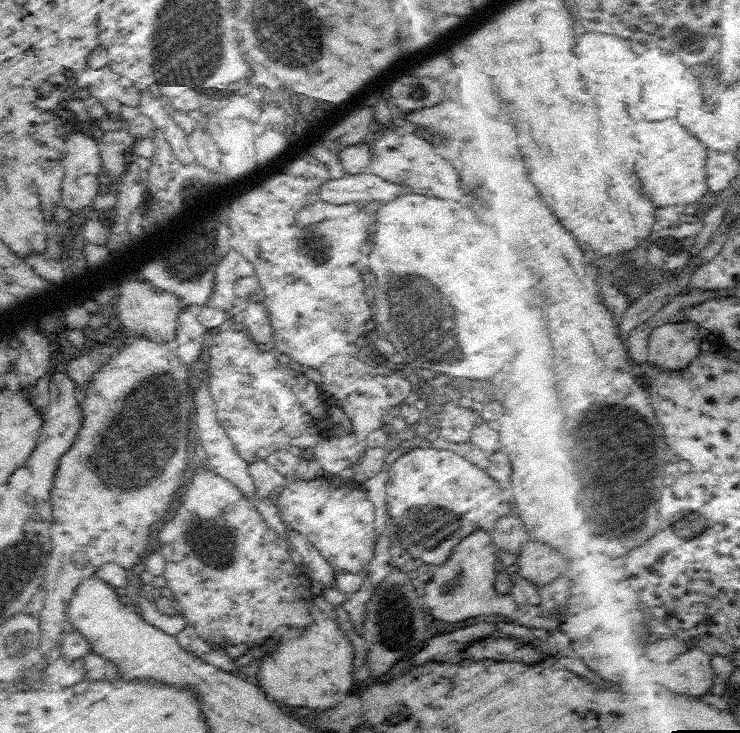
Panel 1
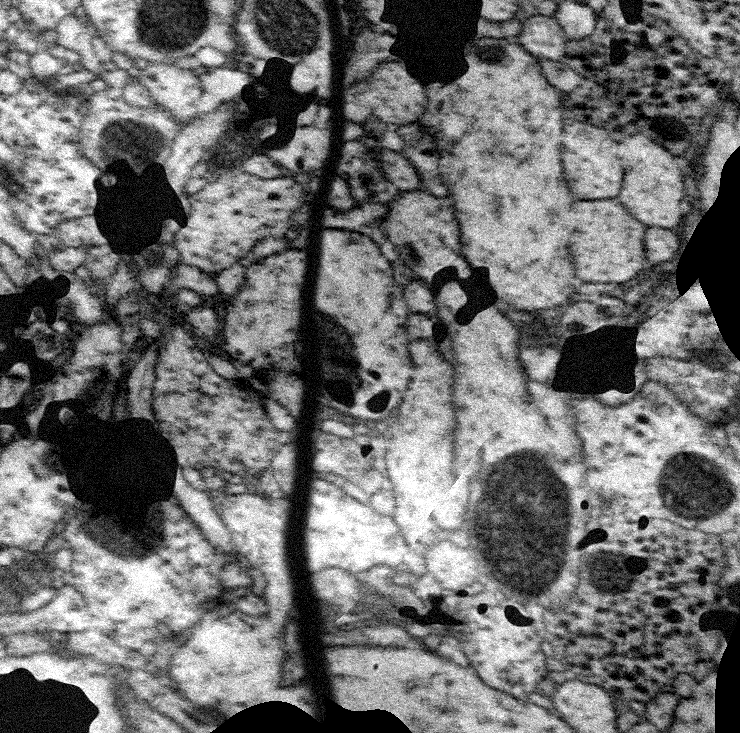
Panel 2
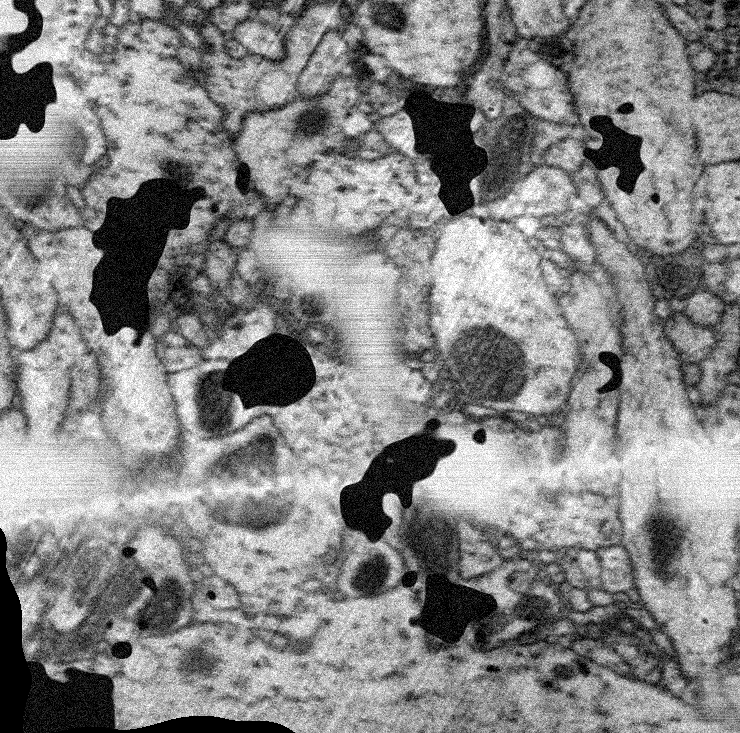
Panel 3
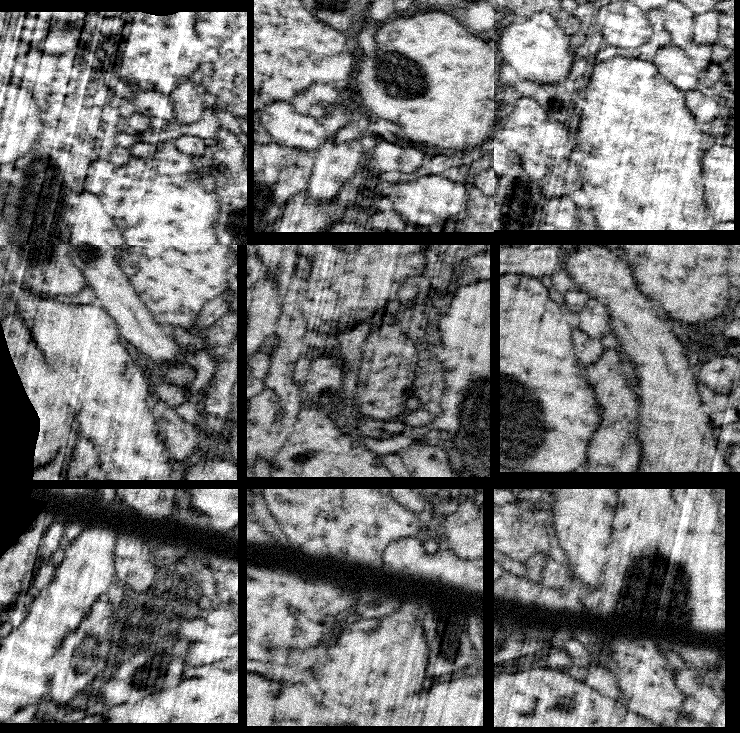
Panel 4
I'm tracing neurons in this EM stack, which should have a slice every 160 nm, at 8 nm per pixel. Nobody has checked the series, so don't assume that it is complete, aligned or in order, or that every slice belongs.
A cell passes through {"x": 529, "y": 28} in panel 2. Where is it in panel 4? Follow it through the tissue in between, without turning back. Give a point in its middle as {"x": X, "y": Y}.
{"x": 671, "y": 61}

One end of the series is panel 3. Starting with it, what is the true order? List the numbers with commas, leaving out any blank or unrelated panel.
3, 4, 2, 1

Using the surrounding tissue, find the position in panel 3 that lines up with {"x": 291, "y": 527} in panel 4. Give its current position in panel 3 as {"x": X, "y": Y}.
{"x": 271, "y": 422}

